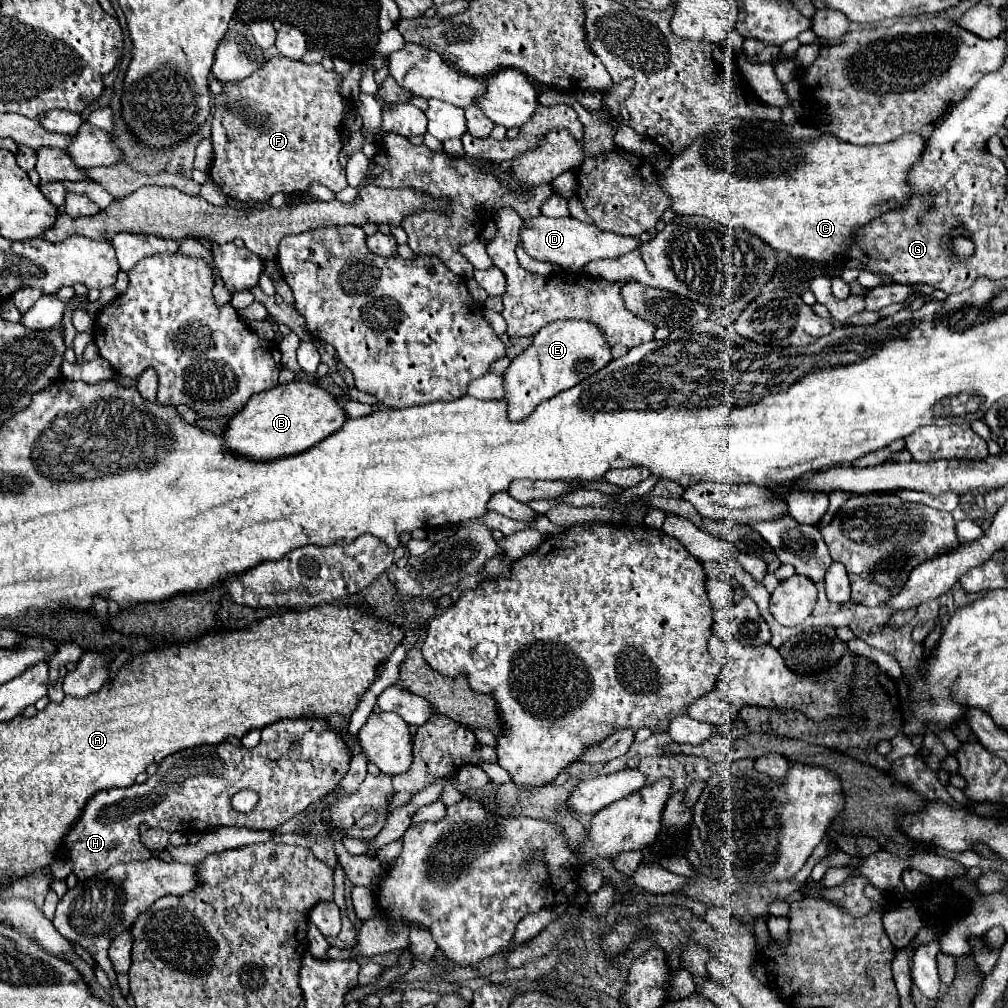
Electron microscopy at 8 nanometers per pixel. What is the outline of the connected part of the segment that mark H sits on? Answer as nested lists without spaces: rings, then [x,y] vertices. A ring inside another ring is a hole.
[[[282,719],[262,729],[262,739],[254,749],[234,747],[230,743],[218,743],[208,747],[192,747],[184,749],[176,755],[170,755],[158,765],[158,771],[146,779],[142,785],[132,785],[126,789],[108,789],[100,791],[88,799],[80,821],[66,835],[66,845],[70,847],[66,859],[74,863],[74,873],[78,879],[88,879],[98,875],[100,871],[116,865],[132,861],[132,853],[140,853],[136,849],[136,833],[138,825],[144,821],[150,827],[166,827],[166,831],[206,831],[212,827],[248,827],[254,831],[276,829],[282,823],[290,821],[294,815],[302,813],[312,801],[320,801],[326,797],[340,779],[348,773],[352,759],[352,751],[346,745],[340,731],[332,729],[326,719]],[[240,789],[254,789],[260,797],[258,805],[250,813],[238,813],[230,805],[230,797]]]

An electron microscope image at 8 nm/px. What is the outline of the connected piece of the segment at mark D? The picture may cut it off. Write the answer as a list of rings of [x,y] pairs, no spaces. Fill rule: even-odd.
[[[544,215],[528,219],[524,223],[524,227],[520,229],[520,241],[530,257],[534,257],[538,261],[556,263],[564,269],[580,269],[586,263],[596,261],[596,259],[616,259],[642,245],[642,241],[638,237],[624,237],[624,235],[616,235],[610,231],[602,231],[596,225],[578,221],[574,217],[550,219]]]

